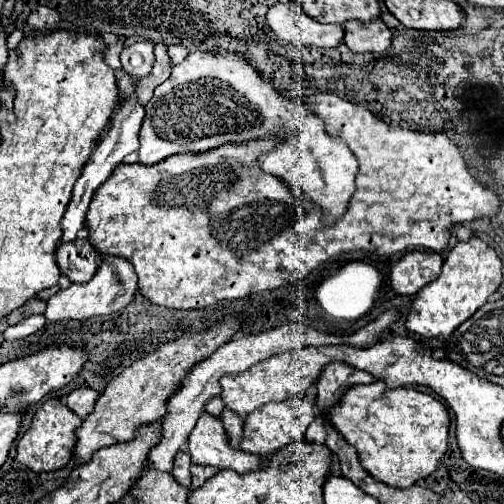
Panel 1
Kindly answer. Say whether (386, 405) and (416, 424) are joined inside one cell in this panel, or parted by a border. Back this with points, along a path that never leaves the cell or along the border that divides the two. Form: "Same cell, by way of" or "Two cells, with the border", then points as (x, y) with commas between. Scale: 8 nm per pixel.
Same cell, by way of (397, 425)

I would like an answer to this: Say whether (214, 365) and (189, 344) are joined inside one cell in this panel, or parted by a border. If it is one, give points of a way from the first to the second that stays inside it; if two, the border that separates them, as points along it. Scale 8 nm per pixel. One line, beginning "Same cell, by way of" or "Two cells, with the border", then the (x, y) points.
Two cells, with the border (161, 420), (166, 415), (168, 399), (180, 389), (186, 375), (201, 360), (207, 359), (218, 347), (225, 345), (229, 340), (238, 335)

